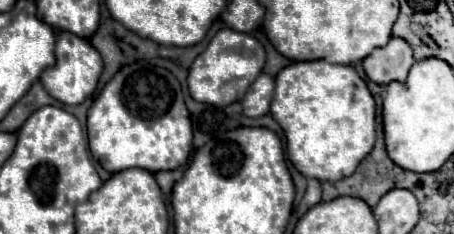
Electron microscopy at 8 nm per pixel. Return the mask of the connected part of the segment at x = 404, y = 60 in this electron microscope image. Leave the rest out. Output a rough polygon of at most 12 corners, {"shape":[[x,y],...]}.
{"shape":[[390,38],[362,60],[376,84],[406,80],[412,48]]}

